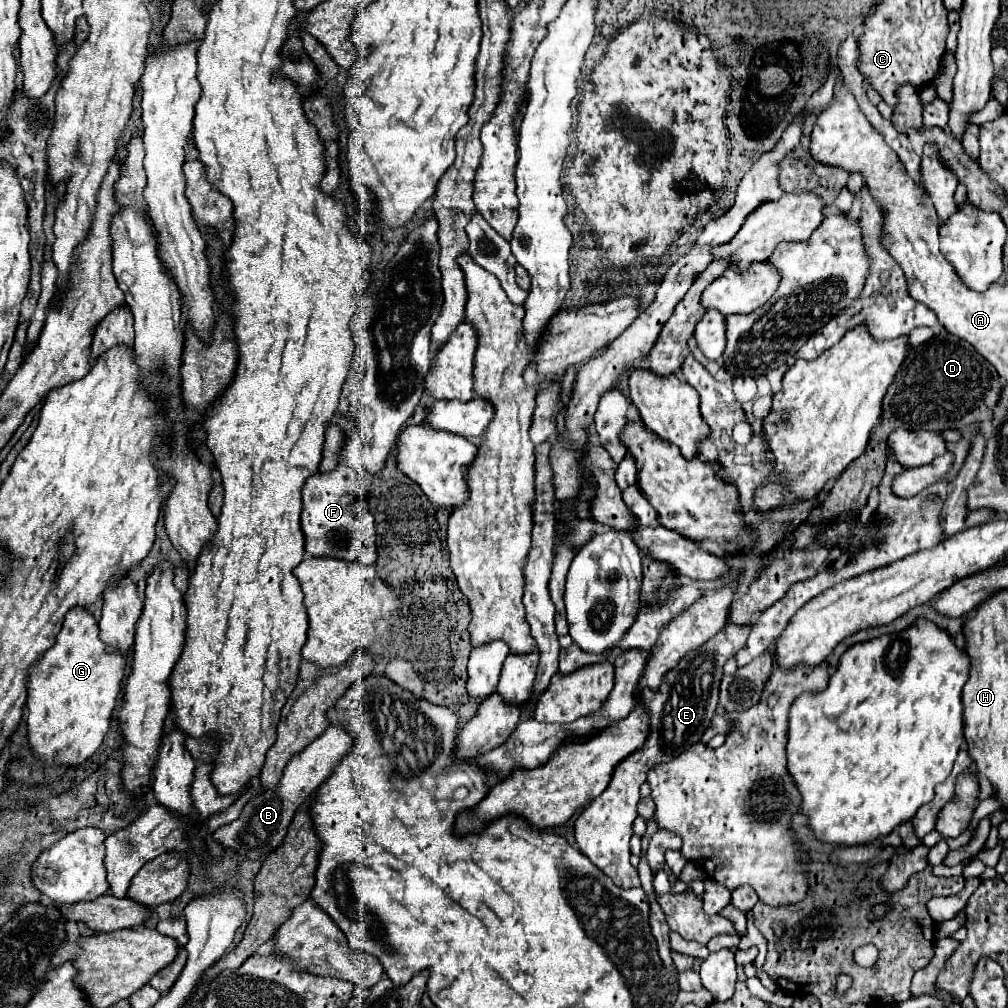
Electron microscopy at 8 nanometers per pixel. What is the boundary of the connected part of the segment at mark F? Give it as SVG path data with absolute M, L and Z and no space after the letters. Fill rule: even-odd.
M337 465L329 473L315 473L303 487L301 527L305 535L305 551L313 557L333 557L375 565L377 533L369 505L361 497L359 475L349 465Z

